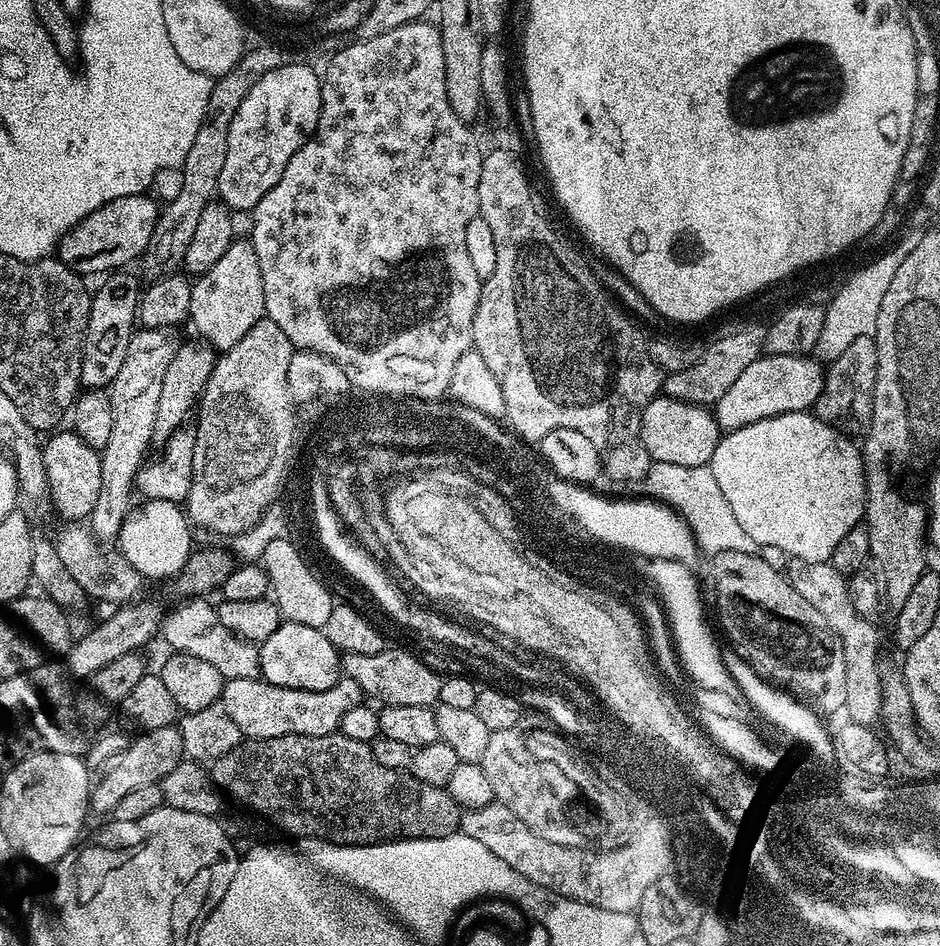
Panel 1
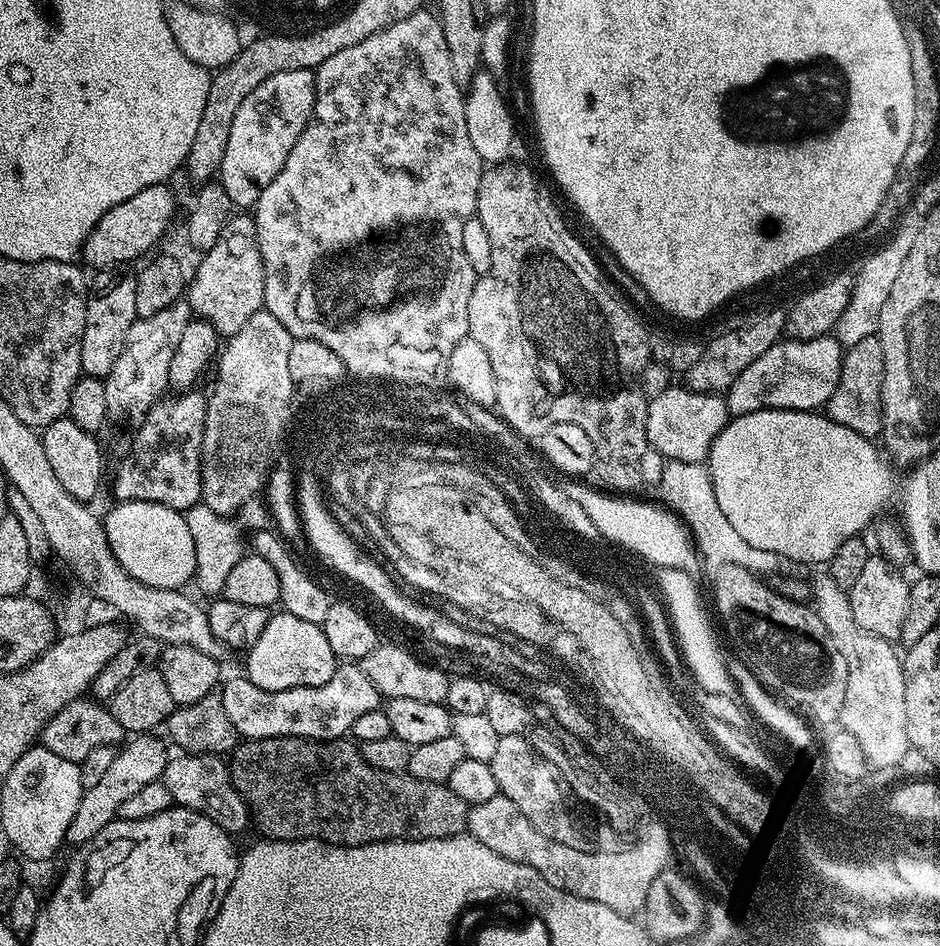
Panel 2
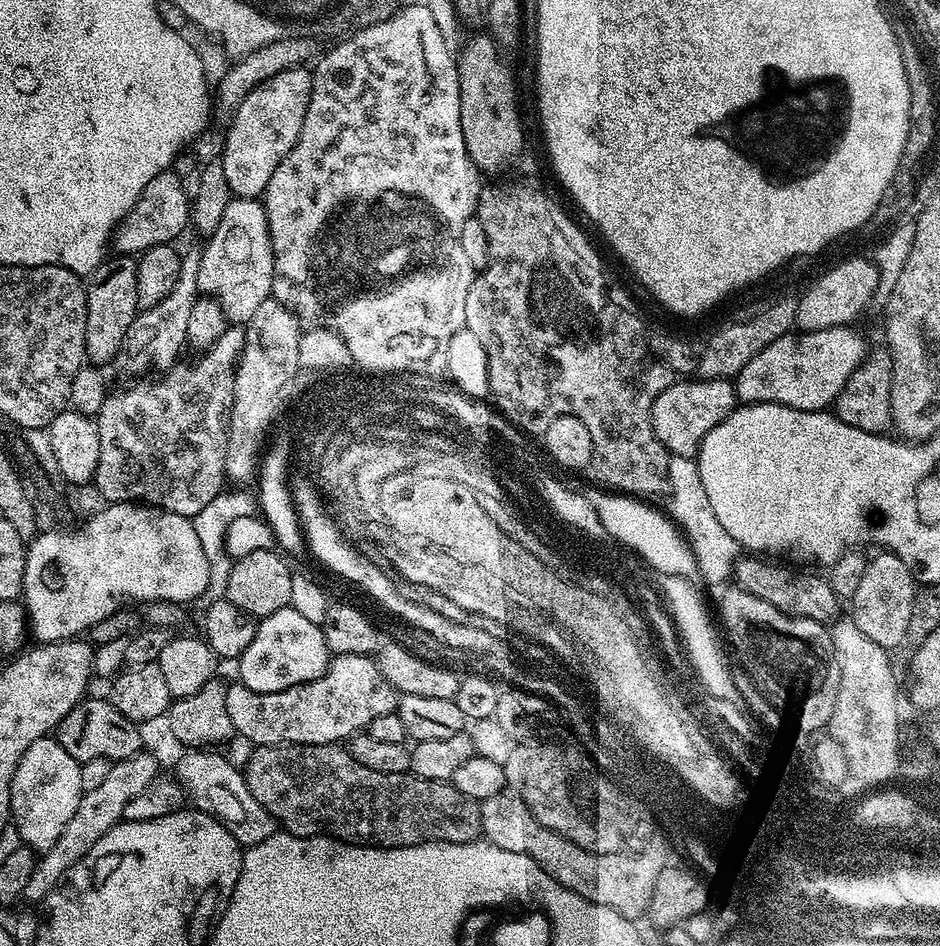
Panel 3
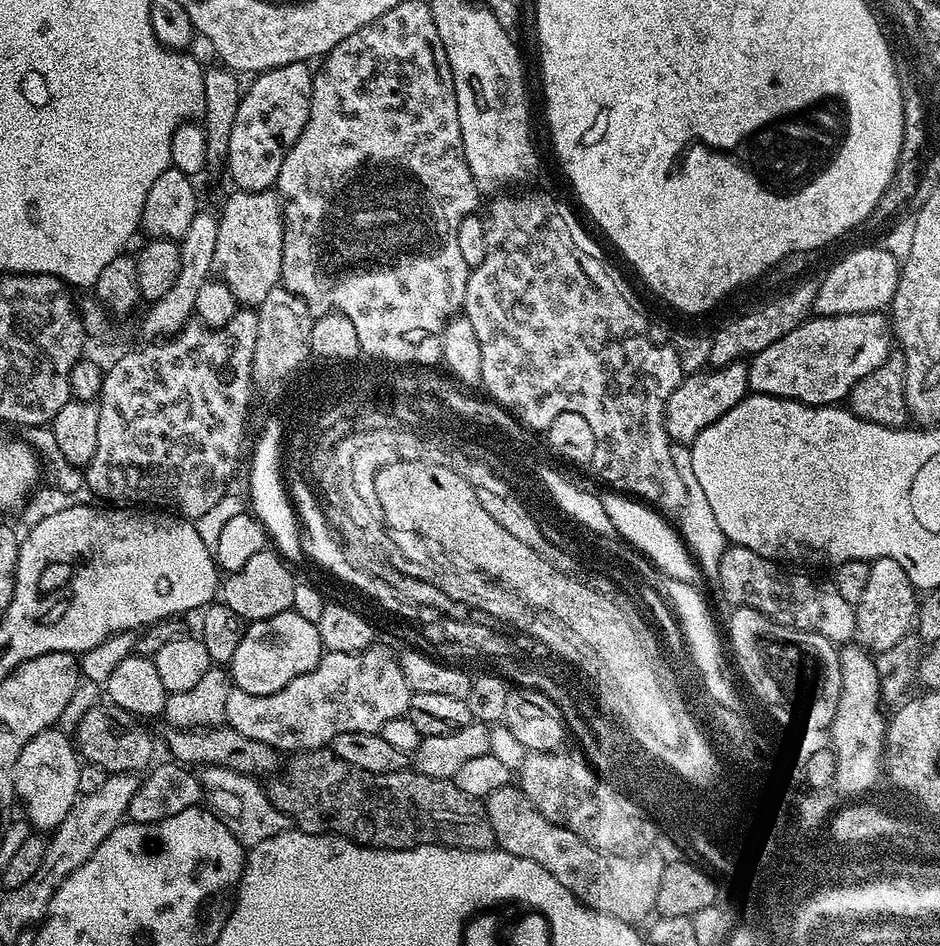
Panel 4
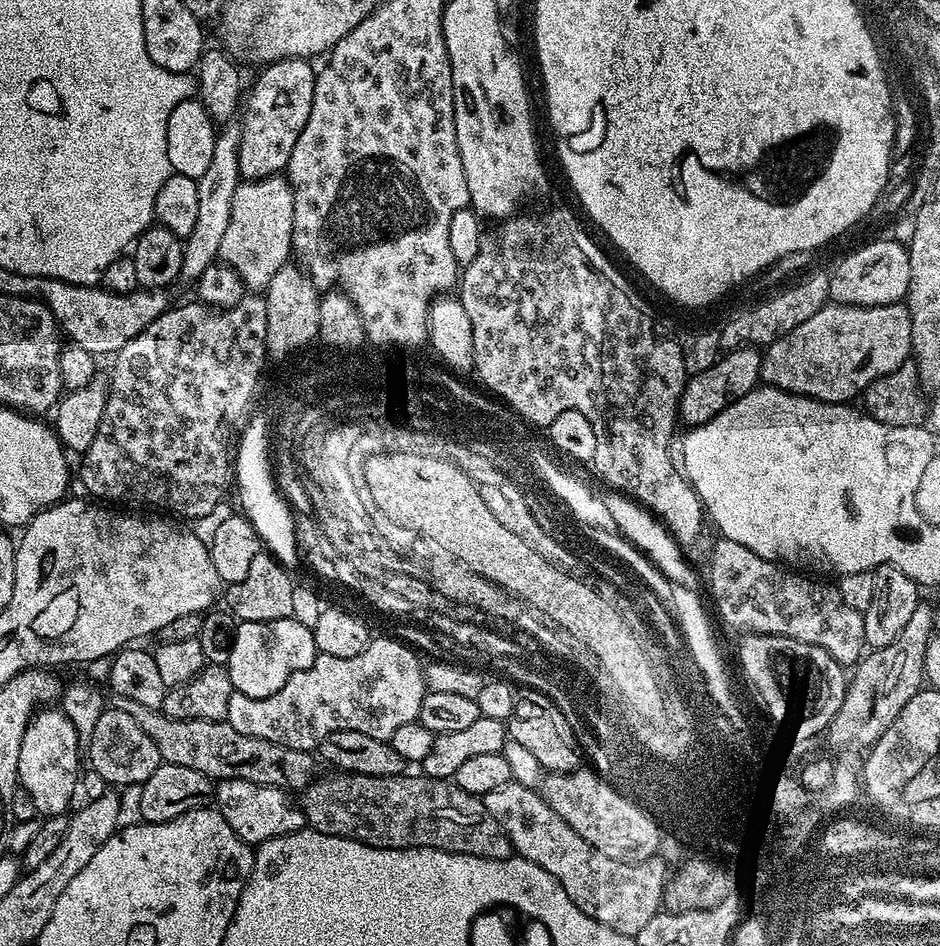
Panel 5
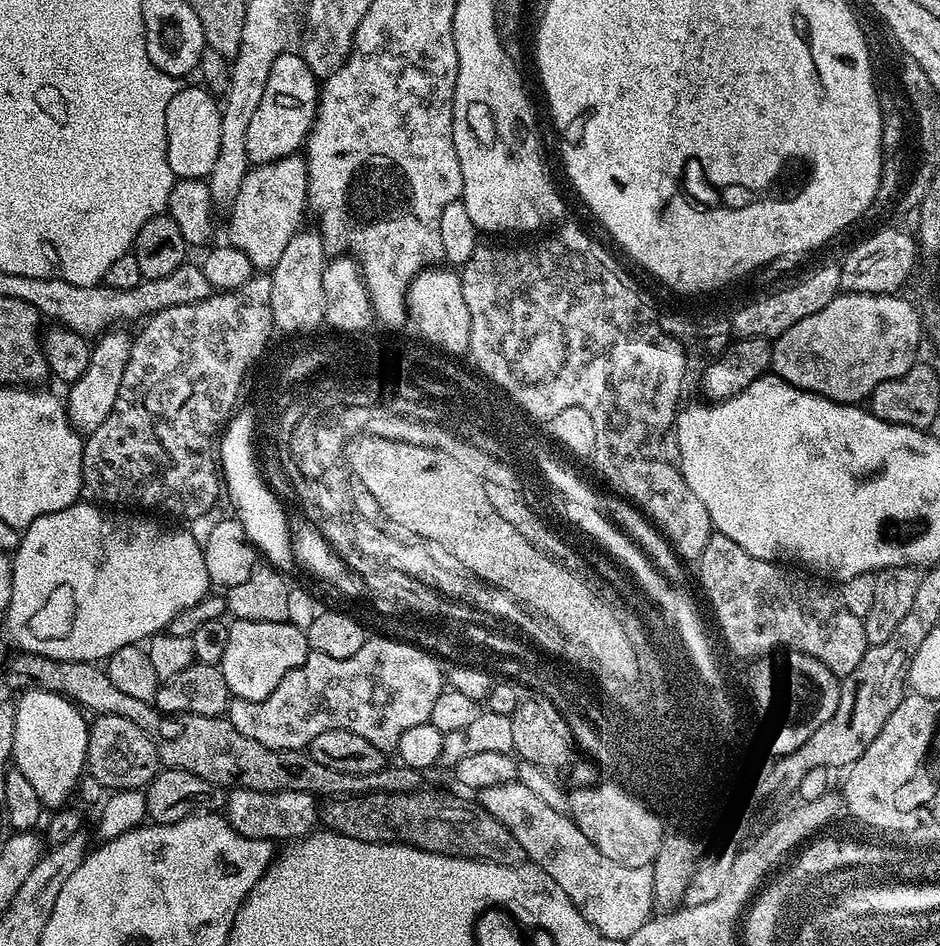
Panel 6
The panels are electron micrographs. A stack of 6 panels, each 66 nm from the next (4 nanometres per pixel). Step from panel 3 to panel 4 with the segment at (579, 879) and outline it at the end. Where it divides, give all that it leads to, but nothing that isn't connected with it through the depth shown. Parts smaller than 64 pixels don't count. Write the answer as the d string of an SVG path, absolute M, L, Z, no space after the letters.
M509 782L502 790L494 790L483 801L488 812L490 826L494 826L494 838L499 851L509 852L518 858L530 858L530 862L538 862L542 870L554 874L570 894L574 894L587 908L598 910L607 916L618 918L633 926L640 926L644 919L653 915L647 903L654 901L652 894L641 894L634 885L634 870L630 861L622 854L599 852L591 848L578 834L550 822L526 798L526 794L515 783Z

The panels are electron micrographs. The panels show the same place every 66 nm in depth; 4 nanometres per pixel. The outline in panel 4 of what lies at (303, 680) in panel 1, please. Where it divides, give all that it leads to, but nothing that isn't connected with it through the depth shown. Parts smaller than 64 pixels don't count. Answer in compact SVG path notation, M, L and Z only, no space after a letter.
M294 610L274 614L274 618L253 620L245 627L238 650L234 650L230 665L232 683L246 690L246 694L274 694L282 690L286 682L294 682L294 678L314 670L325 651L316 624Z

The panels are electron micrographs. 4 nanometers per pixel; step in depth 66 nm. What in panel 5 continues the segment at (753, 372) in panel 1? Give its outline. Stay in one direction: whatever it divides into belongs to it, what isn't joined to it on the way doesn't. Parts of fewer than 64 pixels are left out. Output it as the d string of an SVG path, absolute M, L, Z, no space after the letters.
M829 302L802 326L794 326L790 334L763 349L760 379L781 392L844 404L855 401L878 378L909 363L911 356L912 331L903 303L863 308Z

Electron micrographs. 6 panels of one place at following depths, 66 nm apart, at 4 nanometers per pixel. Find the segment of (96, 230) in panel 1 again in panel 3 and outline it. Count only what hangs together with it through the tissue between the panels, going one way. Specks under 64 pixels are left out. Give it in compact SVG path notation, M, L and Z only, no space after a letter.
M169 170L150 178L142 190L138 202L126 214L126 218L116 227L114 248L125 256L139 257L141 252L159 244L172 244L190 224L190 192L184 189L185 181L176 171Z

